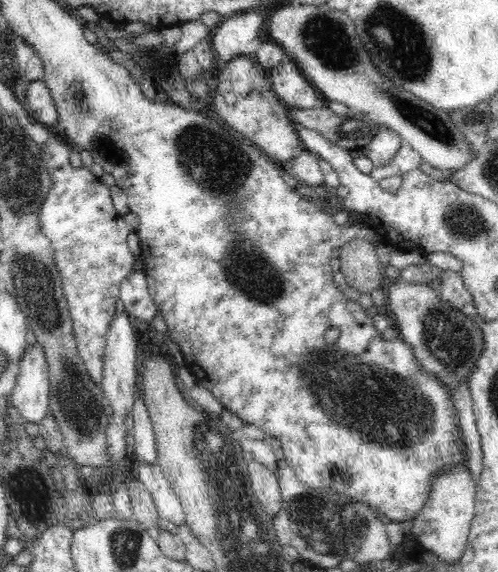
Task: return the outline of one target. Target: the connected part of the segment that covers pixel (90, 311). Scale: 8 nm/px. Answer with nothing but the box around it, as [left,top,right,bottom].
[41,137,136,387]

